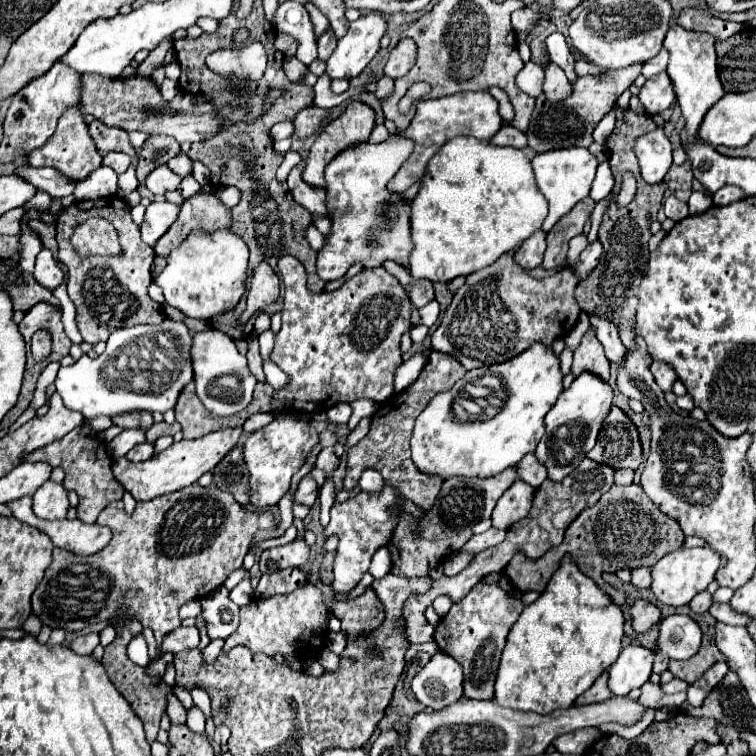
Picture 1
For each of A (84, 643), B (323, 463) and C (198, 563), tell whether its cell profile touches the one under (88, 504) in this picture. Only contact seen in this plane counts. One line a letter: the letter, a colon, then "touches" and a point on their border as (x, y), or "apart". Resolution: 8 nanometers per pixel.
A: apart
B: apart
C: touches (104, 507)

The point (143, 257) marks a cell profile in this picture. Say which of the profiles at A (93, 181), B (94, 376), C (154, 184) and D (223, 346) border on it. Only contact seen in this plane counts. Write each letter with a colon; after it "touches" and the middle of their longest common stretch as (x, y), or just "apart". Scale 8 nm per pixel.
A: touches (96, 199)
B: touches (135, 326)
C: apart
D: apart

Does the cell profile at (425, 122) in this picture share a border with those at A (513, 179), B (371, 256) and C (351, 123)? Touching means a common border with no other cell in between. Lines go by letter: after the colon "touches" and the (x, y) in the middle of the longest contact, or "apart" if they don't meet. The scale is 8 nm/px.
A: touches (447, 141)
B: touches (400, 165)
C: apart

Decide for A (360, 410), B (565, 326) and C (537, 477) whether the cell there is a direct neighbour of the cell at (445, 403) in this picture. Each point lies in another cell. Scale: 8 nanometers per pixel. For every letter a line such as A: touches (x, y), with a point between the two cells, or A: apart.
A: apart
B: touches (515, 356)
C: touches (523, 458)

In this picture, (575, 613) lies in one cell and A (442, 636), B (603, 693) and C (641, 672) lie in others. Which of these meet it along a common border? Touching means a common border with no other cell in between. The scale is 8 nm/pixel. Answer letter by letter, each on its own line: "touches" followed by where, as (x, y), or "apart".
A: touches (502, 651)
B: touches (589, 686)
C: touches (616, 659)

